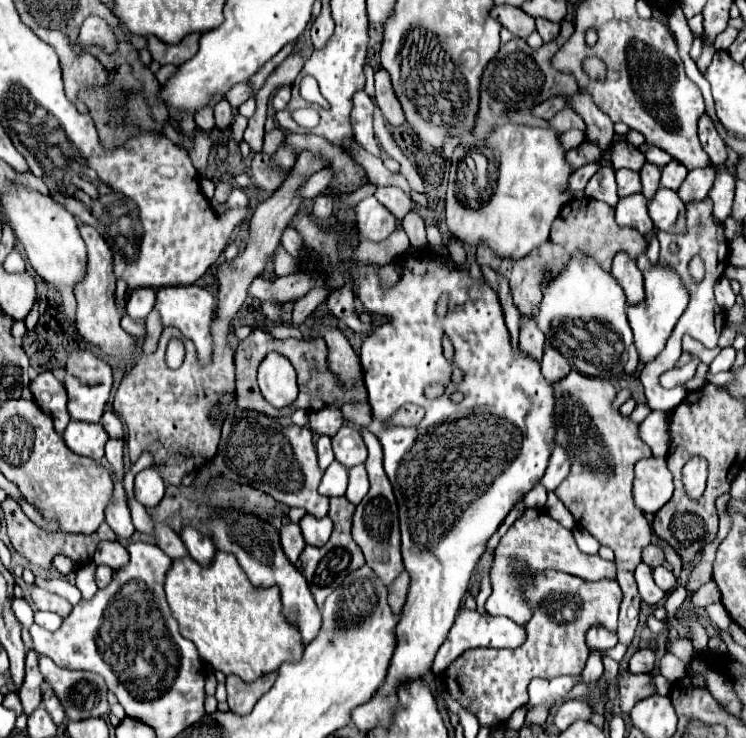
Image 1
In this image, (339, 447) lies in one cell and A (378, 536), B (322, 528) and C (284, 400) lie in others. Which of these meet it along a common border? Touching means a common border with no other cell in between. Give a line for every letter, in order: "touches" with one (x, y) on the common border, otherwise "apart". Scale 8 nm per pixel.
A: touches (364, 443)
B: apart
C: apart

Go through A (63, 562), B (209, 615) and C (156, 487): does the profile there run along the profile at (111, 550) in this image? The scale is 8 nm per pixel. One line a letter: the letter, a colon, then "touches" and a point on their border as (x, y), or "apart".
A: apart
B: apart
C: apart

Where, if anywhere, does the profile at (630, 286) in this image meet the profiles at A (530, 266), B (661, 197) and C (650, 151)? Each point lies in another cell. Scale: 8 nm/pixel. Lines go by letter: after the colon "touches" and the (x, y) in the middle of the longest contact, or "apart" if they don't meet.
A: touches (617, 253)
B: apart
C: apart

